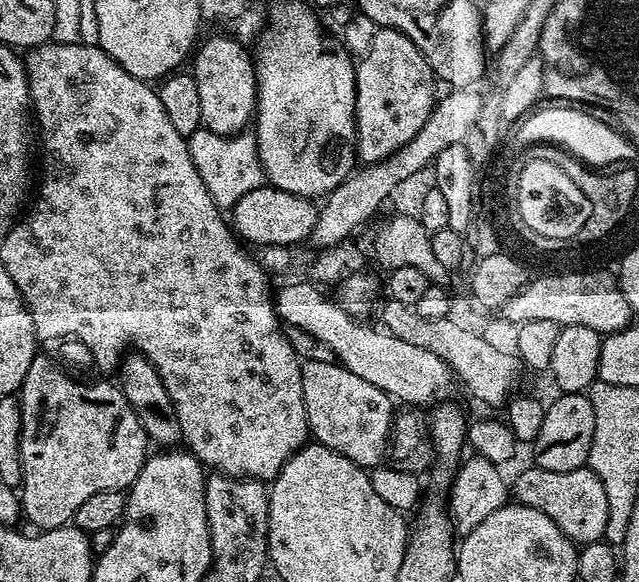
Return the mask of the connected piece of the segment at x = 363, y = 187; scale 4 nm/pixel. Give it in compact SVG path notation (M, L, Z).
M451 89L435 103L424 126L410 143L406 143L389 158L380 163L363 165L350 173L333 191L326 194L319 207L316 226L310 237L319 249L345 243L358 226L366 223L383 204L384 200L402 183L426 169L433 163L441 150L461 144L468 132L479 125L480 100L477 89Z

